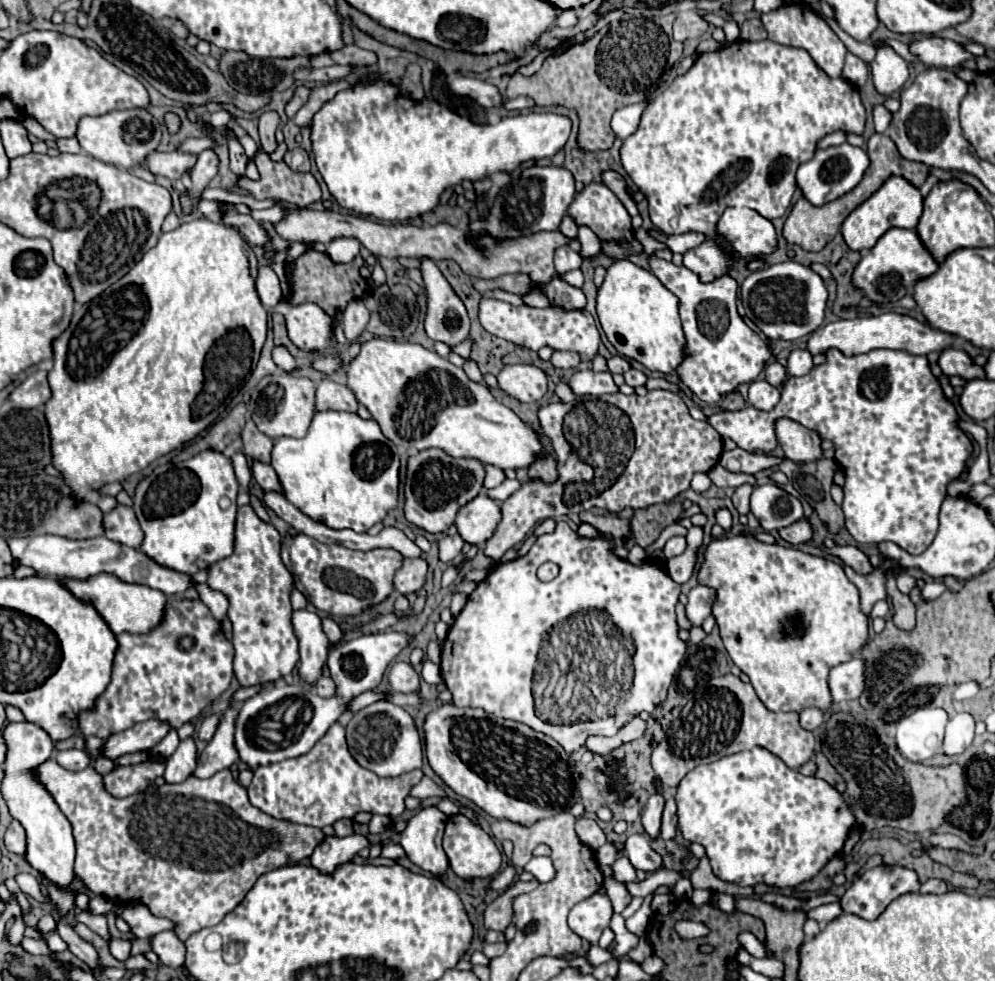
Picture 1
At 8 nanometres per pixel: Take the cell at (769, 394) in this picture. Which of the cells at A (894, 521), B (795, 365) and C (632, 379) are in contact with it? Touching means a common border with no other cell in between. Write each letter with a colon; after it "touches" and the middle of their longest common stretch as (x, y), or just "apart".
A: touches (766, 410)
B: apart
C: apart

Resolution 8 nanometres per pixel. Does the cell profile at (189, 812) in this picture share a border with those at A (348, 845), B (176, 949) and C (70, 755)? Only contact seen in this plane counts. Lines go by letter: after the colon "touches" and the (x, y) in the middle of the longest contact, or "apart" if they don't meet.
A: touches (316, 847)
B: touches (177, 936)
C: touches (67, 769)

